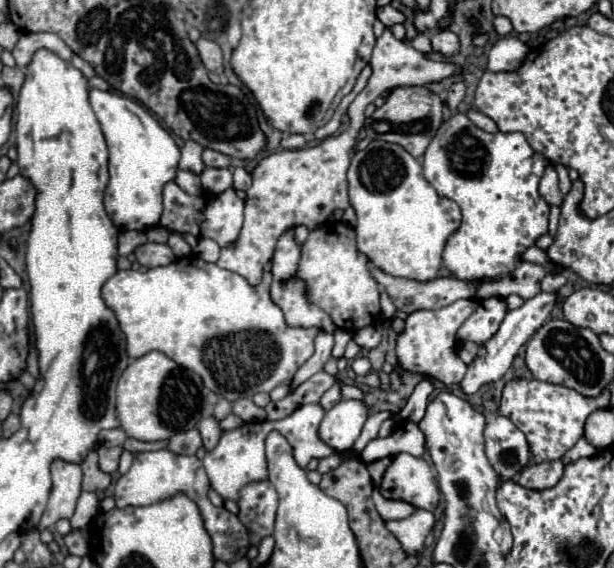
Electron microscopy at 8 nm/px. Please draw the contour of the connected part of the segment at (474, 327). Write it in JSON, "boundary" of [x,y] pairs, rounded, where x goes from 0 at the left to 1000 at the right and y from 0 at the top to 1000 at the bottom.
{"boundary":[[[795,525],[782,532],[775,549],[749,574],[746,595],[788,606],[811,585],[814,567],[821,563],[824,549],[827,549],[827,539],[821,525]]]}

